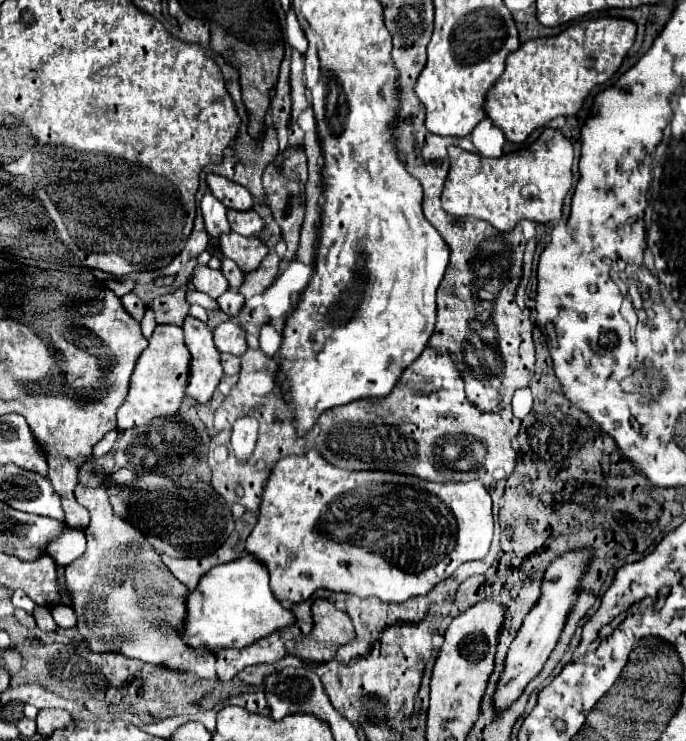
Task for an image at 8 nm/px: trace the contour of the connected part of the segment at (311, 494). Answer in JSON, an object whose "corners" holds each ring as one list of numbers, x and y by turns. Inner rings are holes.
{"corners":[[309,450,307,454,301,454,301,456,297,456,297,454,285,456,273,466,271,476,263,488,259,520,245,542,245,550,249,554,253,554,259,562,263,562,265,568,269,570,269,574,279,574,279,582,271,582,271,590,273,590,275,598,285,606,305,602,319,588,325,588,331,592,347,592,347,594,355,594,359,598,375,596,383,602,401,604,409,598,427,594,435,584,449,578,461,564,485,558,489,552,489,546,491,546,491,538,493,538,491,496,487,494,485,486,479,480,471,480,467,484,435,484,435,482,425,482,417,476,405,476,405,474,395,474,395,472,347,472,347,470,335,468,329,462,325,462,317,450]]}

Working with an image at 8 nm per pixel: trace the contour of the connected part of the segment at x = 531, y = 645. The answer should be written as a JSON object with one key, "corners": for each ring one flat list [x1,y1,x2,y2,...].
{"corners":[[567,552,561,554,557,560,551,562,551,566,545,572,545,580,543,580,543,594,539,598,539,602,533,606,533,610,527,614,523,626,519,628,507,658,505,658,505,668,503,674,495,686,495,694,493,694,493,710,495,714,501,714,503,710,507,710,513,702,517,702,517,698,523,694,525,686,541,672,543,664,547,662,549,654,553,652,561,628,565,624,565,616,569,612,569,608,575,604,575,596,577,596,577,588,581,584,581,574,589,562,591,552]]}

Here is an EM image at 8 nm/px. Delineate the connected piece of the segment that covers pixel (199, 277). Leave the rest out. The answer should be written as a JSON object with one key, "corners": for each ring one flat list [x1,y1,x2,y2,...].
{"corners":[[197,266,193,270,191,284,195,286,197,292,205,292,211,298,219,298,229,288,221,270,211,270,209,266]]}

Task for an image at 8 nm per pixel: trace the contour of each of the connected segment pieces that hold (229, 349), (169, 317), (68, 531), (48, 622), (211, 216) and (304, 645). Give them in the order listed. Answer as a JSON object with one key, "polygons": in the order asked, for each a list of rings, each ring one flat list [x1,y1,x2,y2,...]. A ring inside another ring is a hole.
{"polygons":[[[233,320,221,322,213,330,213,340,215,340,215,348,219,352,227,352,227,354,233,354,233,356,241,356,247,350,245,332]],[[185,288,153,300,151,308,157,314,157,324,167,324,169,322,169,324,181,326,183,318,187,316,187,310,189,310,189,304,185,302]],[[63,528,47,546,55,562,67,566,85,552,85,532,79,528]],[[37,606,35,612,33,612,33,618,37,622,37,626,43,630,43,632,55,632,57,630,57,624,49,612,49,608,45,606]],[[207,192,201,200,201,212,205,220,205,228,213,238,219,238,221,234,229,234,229,222,227,222,227,208,211,194]],[[317,598,311,604,311,614,313,630,305,638,293,642,293,654,297,652,303,660,327,662,335,656,339,646,355,638,355,630,349,614,335,608,329,600]]]}

